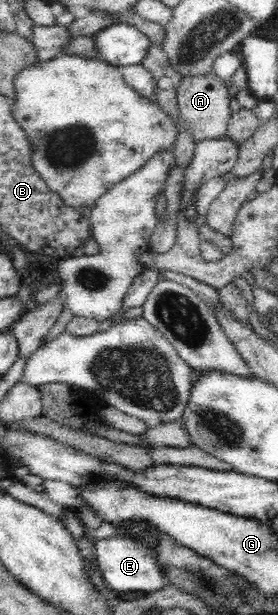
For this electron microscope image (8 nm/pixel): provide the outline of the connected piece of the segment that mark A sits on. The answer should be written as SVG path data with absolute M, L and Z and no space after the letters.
M213 68L204 74L182 77L177 93L178 114L180 121L191 128L191 137L195 143L202 139L225 138L232 114L230 98L225 81L215 74Z

